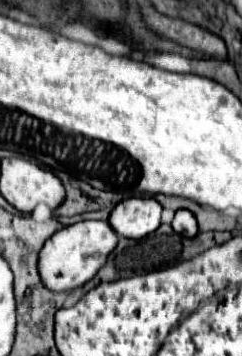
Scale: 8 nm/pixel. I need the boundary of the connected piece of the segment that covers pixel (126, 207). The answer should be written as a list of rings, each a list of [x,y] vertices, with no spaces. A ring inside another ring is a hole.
[[[130,197],[120,201],[110,213],[108,223],[118,229],[118,235],[142,239],[160,227],[162,205],[152,197]]]

